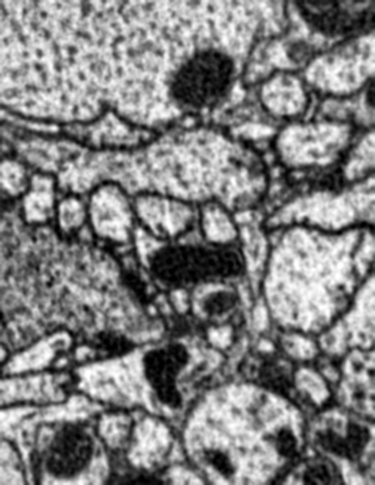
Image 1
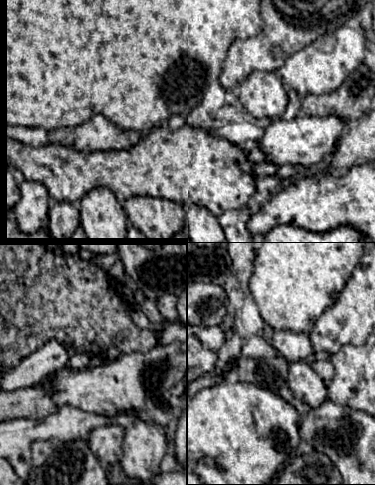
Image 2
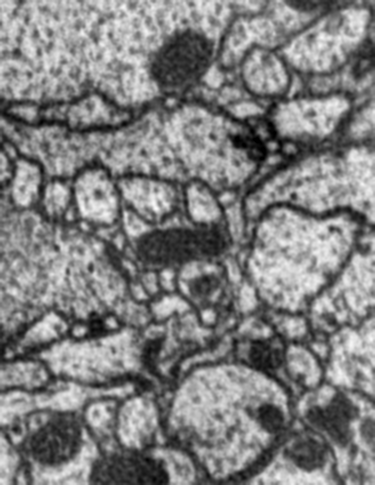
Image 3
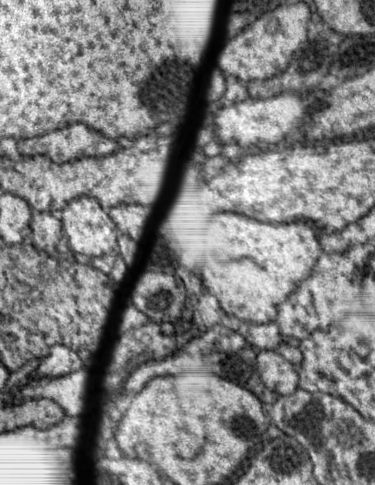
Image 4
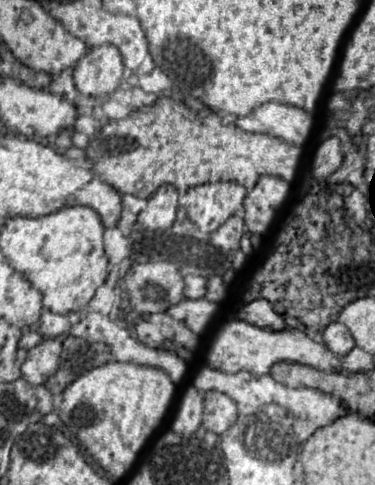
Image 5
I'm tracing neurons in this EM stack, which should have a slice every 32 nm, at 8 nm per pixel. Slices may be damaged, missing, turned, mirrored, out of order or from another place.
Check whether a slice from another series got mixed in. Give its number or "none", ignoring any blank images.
none

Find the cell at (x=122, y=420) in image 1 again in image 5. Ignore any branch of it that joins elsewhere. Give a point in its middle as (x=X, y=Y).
(x=219, y=410)

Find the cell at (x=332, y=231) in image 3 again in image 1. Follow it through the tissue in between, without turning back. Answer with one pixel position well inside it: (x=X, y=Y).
(x=312, y=275)

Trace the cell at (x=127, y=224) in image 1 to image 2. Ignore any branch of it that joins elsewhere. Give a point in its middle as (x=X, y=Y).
(x=104, y=222)

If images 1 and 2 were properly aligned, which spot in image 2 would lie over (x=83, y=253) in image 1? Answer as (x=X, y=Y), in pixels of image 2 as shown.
(x=70, y=265)

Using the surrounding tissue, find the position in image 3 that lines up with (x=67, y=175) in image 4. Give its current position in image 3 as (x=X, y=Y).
(x=81, y=143)

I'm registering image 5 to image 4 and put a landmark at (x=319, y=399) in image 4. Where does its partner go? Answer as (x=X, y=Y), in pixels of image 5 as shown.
(x=0, y=389)

